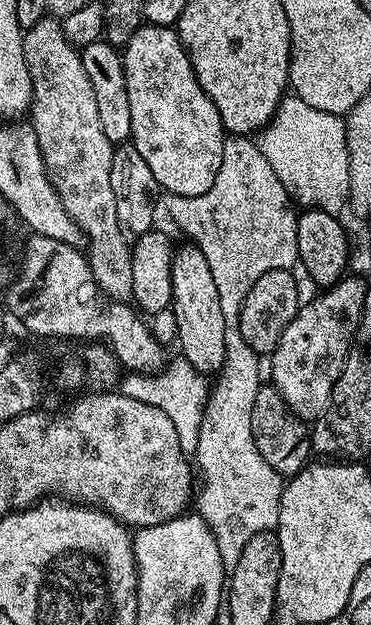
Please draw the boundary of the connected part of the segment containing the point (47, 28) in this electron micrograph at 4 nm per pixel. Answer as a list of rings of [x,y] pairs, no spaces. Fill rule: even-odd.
[[[57,17],[41,19],[39,25],[24,32],[21,48],[23,61],[27,61],[29,66],[33,90],[33,100],[29,103],[27,119],[39,141],[39,149],[43,153],[49,179],[53,183],[55,193],[59,193],[63,201],[63,209],[67,209],[71,221],[79,225],[87,243],[89,239],[87,258],[97,286],[114,301],[128,300],[133,290],[131,243],[119,229],[119,221],[115,218],[115,193],[111,190],[111,161],[115,143],[114,140],[109,140],[112,139],[110,132],[105,131],[99,122],[99,108],[95,106],[95,89],[91,89],[91,81],[87,78],[87,73],[83,73],[81,52],[65,40],[61,19]]]

